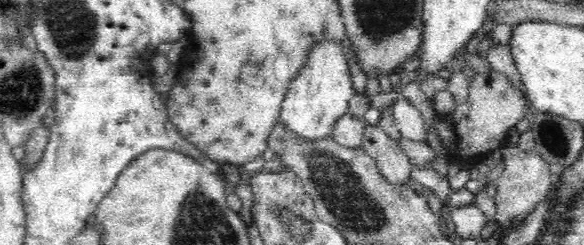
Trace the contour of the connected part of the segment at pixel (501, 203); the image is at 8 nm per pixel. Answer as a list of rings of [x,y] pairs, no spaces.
[[[503,145],[500,150],[504,154],[505,166],[495,183],[496,195],[492,199],[496,207],[496,224],[502,229],[516,221],[516,217],[530,215],[540,203],[545,202],[550,195],[552,179],[548,163],[534,149],[520,151],[518,147],[508,148],[508,146]]]

